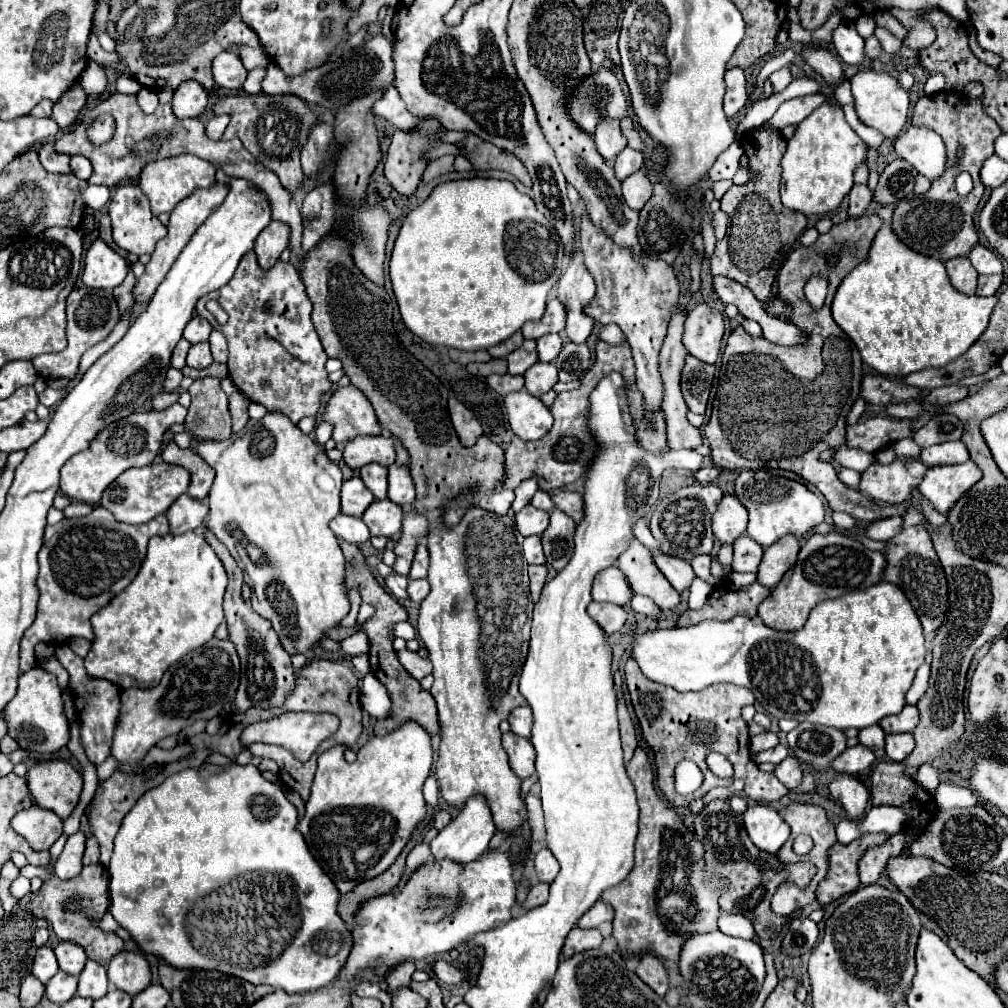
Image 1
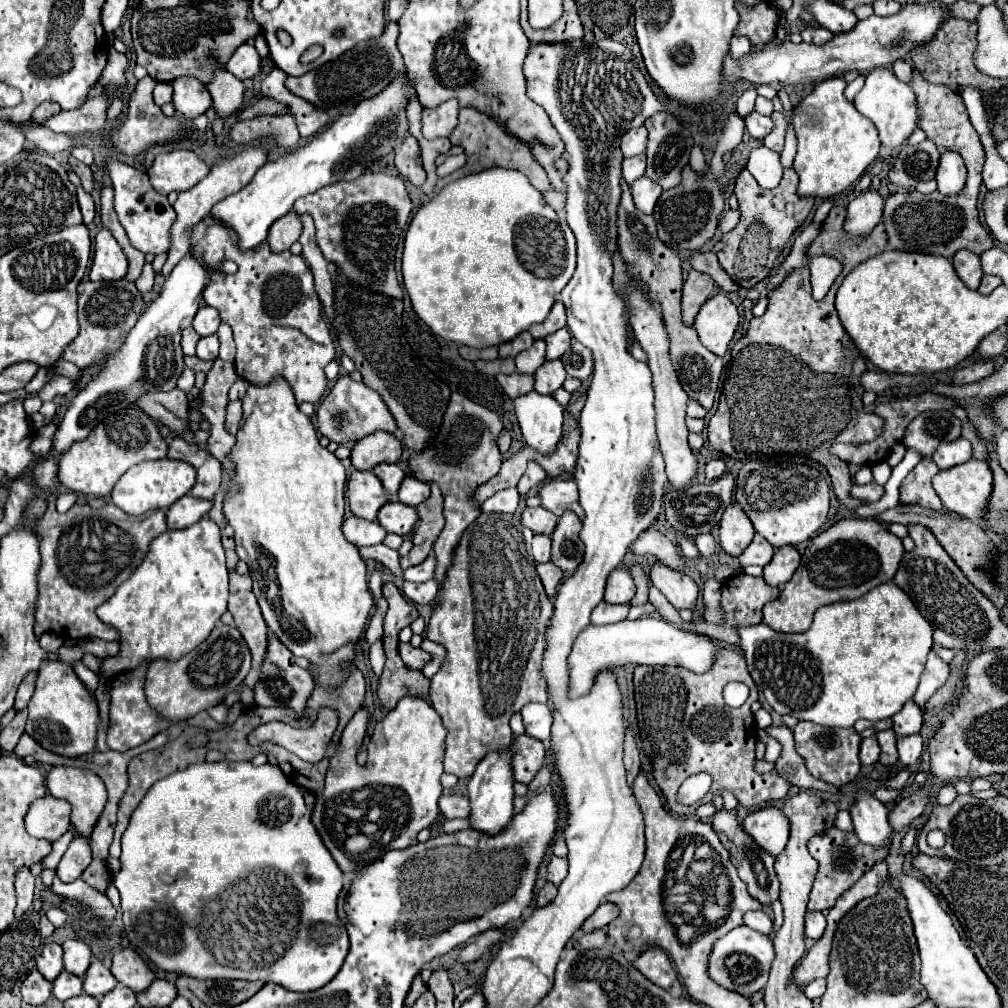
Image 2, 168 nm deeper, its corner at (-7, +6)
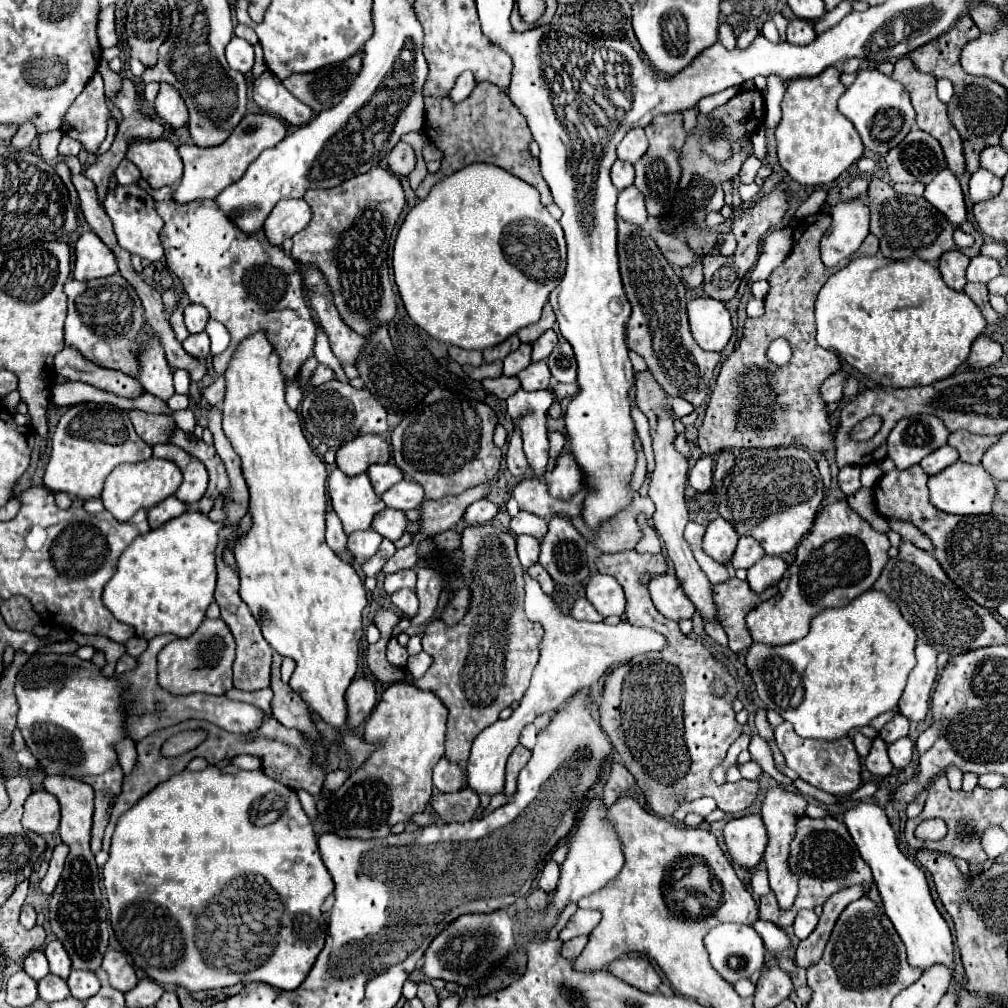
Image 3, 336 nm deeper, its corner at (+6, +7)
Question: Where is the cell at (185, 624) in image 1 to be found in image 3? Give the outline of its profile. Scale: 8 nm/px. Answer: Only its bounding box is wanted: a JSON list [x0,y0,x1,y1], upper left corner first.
[103,509,221,639]

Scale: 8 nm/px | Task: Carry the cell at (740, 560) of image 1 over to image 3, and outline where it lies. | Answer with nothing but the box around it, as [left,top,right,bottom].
[731,537,765,569]

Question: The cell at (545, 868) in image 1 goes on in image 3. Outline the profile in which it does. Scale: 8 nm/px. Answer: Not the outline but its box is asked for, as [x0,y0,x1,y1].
[539,859,559,893]

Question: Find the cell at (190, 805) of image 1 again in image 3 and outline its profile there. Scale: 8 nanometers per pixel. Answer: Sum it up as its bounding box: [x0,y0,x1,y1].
[103,765,333,991]

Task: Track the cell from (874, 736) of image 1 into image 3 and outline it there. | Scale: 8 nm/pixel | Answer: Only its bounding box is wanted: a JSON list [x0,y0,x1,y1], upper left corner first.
[865,735,893,777]

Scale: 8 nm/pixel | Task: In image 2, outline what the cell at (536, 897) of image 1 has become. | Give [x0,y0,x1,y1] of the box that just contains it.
[536,882,556,908]

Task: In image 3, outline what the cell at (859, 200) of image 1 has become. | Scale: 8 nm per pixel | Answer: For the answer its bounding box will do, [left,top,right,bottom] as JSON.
[821,201,869,267]

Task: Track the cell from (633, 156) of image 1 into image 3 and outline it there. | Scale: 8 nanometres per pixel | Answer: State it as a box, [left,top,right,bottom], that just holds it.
[611,159,635,191]

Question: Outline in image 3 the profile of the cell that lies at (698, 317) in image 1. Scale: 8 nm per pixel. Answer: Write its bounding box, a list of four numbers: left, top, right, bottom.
[687,297,731,351]

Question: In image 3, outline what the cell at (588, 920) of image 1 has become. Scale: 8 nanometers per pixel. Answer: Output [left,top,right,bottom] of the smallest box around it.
[559,909,601,941]

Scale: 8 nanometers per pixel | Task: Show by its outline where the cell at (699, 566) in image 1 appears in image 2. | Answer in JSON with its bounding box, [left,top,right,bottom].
[696,534,716,556]

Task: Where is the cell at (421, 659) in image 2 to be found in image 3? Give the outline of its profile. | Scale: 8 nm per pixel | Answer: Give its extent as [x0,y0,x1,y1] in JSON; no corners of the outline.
[387,637,409,667]

